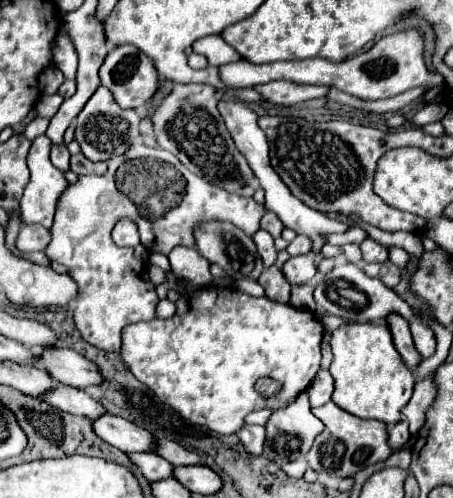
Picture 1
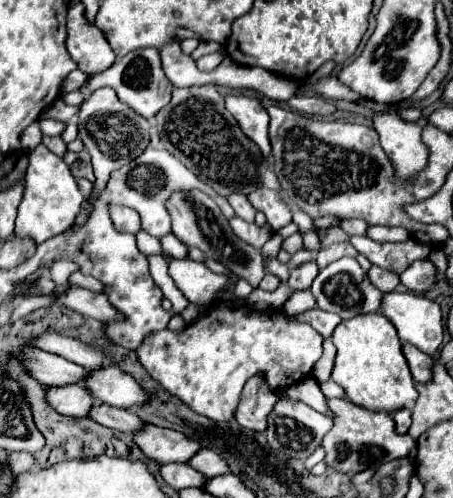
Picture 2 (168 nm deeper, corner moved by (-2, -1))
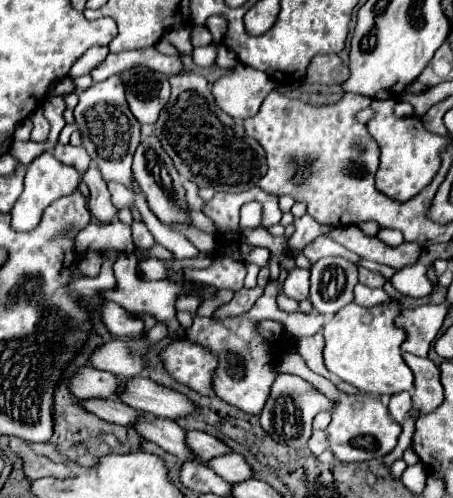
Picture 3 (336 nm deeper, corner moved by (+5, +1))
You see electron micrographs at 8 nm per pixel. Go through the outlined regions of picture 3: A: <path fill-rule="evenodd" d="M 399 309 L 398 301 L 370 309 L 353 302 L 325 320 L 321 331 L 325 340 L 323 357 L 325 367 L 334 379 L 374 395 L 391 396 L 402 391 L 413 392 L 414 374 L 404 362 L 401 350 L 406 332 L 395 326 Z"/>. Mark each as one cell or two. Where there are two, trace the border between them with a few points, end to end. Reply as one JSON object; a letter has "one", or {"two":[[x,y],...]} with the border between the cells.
{"A":"one"}

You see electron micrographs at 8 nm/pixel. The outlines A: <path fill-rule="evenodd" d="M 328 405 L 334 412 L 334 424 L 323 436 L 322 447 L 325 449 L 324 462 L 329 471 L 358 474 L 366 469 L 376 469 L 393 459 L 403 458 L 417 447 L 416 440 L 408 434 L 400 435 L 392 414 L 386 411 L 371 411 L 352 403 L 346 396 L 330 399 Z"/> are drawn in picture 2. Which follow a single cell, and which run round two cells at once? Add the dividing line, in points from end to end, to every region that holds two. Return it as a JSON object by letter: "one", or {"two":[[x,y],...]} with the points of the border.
{"A":"one"}

